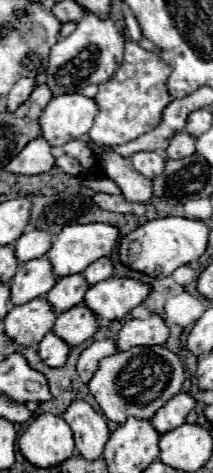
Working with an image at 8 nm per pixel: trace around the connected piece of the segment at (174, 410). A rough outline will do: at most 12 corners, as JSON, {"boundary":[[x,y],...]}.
{"boundary":[[179,393],[151,417],[157,433],[173,431],[195,409],[189,393]]}

